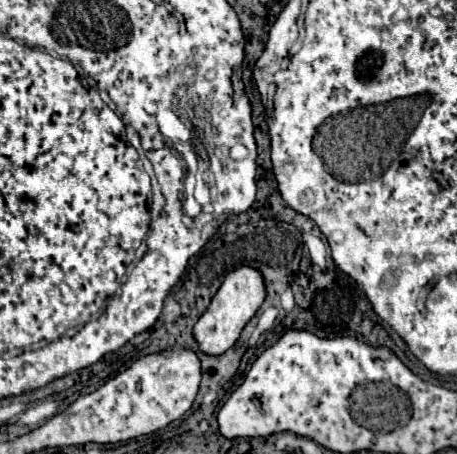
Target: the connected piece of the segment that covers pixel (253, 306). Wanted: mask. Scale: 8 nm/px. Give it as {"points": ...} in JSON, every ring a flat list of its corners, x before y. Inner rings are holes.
{"points":[[243,265,243,267,237,267,235,271,231,271,225,277,225,281,221,283,215,297,211,299,211,305,207,307,207,311,203,313,203,317,197,321,197,325,193,329,201,349,209,355,221,355,229,347,233,347,233,343,239,339,247,321,257,313,257,309,265,301,265,295,267,295,265,281,263,281,263,273,259,269]]}

